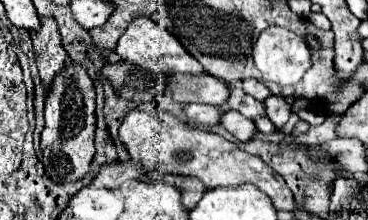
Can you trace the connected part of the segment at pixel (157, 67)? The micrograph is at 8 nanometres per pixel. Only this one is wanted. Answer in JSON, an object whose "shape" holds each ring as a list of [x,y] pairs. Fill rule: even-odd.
{"shape":[[[150,16],[134,18],[130,22],[130,26],[126,28],[126,32],[120,36],[114,52],[122,60],[128,60],[132,64],[138,64],[140,68],[148,68],[148,70],[164,74],[164,76],[170,76],[176,72],[182,72],[182,74],[204,74],[206,72],[204,66],[188,50],[184,50],[184,46],[170,32],[166,32],[162,26],[158,26]]]}

